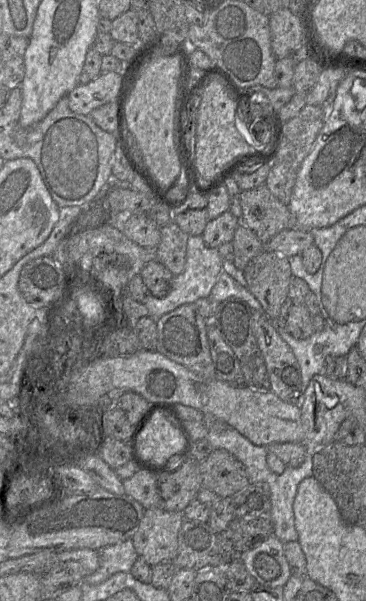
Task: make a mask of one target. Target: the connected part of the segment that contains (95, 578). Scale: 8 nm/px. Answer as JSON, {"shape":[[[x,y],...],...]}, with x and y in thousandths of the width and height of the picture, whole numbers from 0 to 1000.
{"shape":[[[361,897],[290,908],[268,915],[270,943],[249,957],[227,962],[230,970],[268,973],[320,952],[355,952],[377,930]]]}

